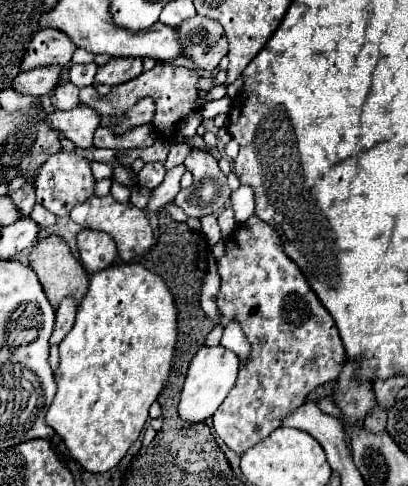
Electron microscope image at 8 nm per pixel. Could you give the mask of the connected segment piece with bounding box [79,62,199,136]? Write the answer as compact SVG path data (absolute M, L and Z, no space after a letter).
M161 62L153 70L143 72L137 78L133 78L133 80L129 80L129 82L113 88L109 96L97 96L97 90L93 86L85 86L79 92L79 102L87 104L87 106L91 106L95 110L99 110L99 114L101 114L101 126L115 128L115 124L119 122L119 118L125 114L125 110L129 110L141 98L151 96L155 100L155 104L157 104L153 126L159 128L161 132L165 132L167 136L171 136L173 130L175 130L175 124L181 118L185 118L187 114L193 112L191 106L193 106L195 98L199 96L199 92L197 92L197 80L199 80L197 72L193 72L189 68L181 68L181 66L171 66L169 62Z

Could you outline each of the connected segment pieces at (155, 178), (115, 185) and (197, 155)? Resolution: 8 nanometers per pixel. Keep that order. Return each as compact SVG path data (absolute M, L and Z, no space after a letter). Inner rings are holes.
M147 162L143 170L139 172L139 184L153 190L157 188L165 178L165 166L161 162Z
M117 181L112 182L111 194L119 202L125 203L130 201L130 190Z
M191 148L183 164L193 174L193 186L181 190L175 198L175 204L183 208L187 216L195 218L217 214L231 194L227 178L219 170L217 160L207 150Z

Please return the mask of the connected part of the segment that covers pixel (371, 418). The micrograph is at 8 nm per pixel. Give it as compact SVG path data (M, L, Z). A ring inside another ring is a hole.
M375 404L375 408L371 412L373 414L369 414L365 418L365 428L373 430L373 432L381 432L385 428L385 422L387 422L387 410L381 408L379 404Z

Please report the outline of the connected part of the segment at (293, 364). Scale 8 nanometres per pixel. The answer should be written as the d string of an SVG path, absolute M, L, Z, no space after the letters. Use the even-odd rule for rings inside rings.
M251 216L225 238L225 254L217 260L217 266L221 276L221 286L217 294L221 326L237 320L251 344L251 352L247 356L247 362L241 362L239 366L235 386L229 390L223 404L213 414L213 428L231 450L243 454L245 450L265 440L273 430L277 430L281 422L307 400L307 394L311 390L337 380L341 368L347 362L347 352L331 314L319 304L319 298L313 294L313 290L309 290L305 276L281 250L281 240L277 238L277 232L269 228L269 224L261 222L261 218Z

